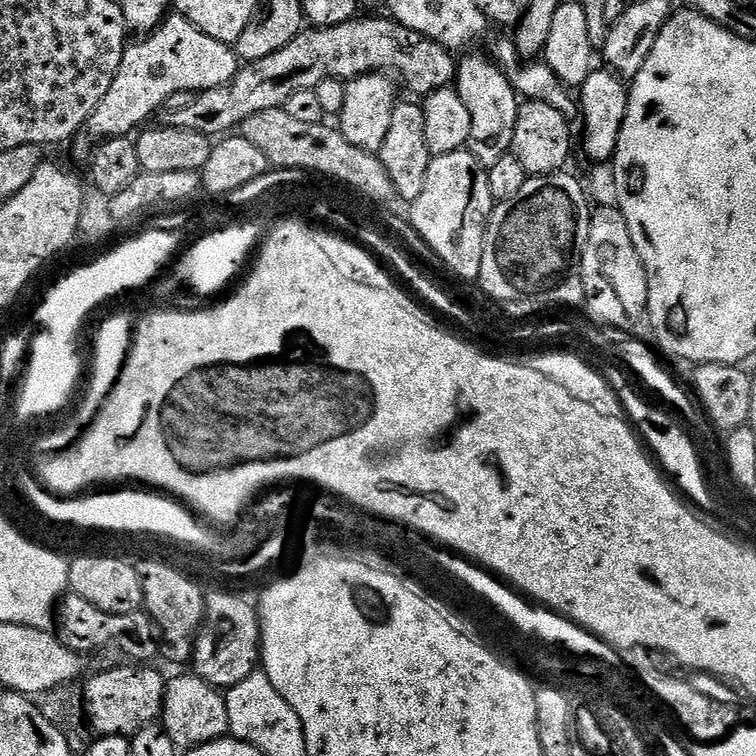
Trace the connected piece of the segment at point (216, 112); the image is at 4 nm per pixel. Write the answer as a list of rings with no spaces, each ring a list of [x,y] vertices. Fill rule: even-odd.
[[[360,14],[355,20],[342,22],[342,26],[305,27],[282,50],[245,63],[230,82],[193,95],[192,101],[179,110],[161,111],[158,124],[162,128],[194,130],[194,134],[223,138],[239,129],[251,115],[283,108],[286,98],[297,90],[316,89],[318,82],[326,82],[326,78],[347,82],[370,72],[387,74],[401,85],[404,83],[416,98],[423,98],[455,81],[457,63],[457,57],[449,49],[418,34],[418,30],[410,30],[384,14]]]

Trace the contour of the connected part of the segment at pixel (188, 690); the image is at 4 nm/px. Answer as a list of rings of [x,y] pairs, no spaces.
[[[195,674],[167,677],[164,685],[164,709],[160,712],[164,733],[177,750],[197,748],[229,735],[226,702],[221,689],[210,686]]]

